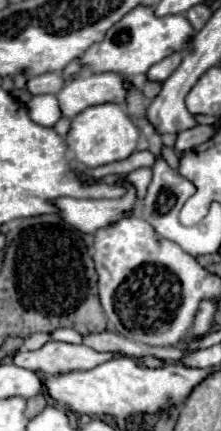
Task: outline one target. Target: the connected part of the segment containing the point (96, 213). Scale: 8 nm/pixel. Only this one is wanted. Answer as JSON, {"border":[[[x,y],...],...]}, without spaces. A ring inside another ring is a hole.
{"border":[[[121,180],[121,184],[125,186],[127,192],[115,200],[59,198],[51,204],[59,210],[59,218],[63,222],[77,228],[79,232],[95,234],[99,228],[107,228],[107,224],[113,224],[115,220],[121,220],[133,214],[135,204],[137,204],[135,186],[129,180]]]}

